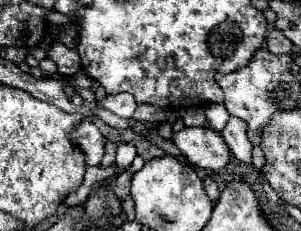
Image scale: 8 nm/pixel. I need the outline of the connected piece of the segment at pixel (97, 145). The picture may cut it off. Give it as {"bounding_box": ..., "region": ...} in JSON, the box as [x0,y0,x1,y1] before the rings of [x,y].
{"bounding_box":[68,120,104,166],"region":[[[82,120],[82,124],[78,124],[68,138],[84,152],[86,166],[100,164],[100,158],[104,154],[104,136],[90,120]]]}

